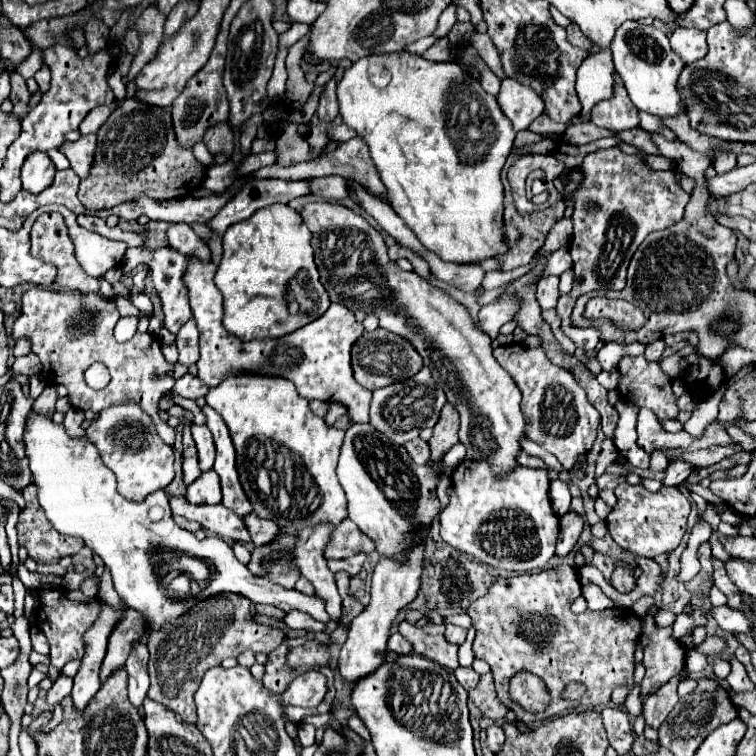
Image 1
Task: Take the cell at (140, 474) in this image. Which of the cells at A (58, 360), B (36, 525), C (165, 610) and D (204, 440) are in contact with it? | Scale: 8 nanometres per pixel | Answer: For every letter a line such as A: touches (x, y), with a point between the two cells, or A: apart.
A: touches (146, 414)
B: apart
C: touches (114, 475)
D: apart

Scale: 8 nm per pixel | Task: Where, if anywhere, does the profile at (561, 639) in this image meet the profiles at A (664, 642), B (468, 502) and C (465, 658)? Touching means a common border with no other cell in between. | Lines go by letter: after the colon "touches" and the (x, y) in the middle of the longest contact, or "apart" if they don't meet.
A: touches (640, 627)
B: touches (521, 572)
C: touches (473, 641)

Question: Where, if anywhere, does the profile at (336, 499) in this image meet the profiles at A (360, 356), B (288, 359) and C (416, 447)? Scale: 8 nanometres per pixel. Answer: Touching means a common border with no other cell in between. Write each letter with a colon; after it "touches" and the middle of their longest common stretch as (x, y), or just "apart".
A: apart
B: touches (265, 375)
C: apart

